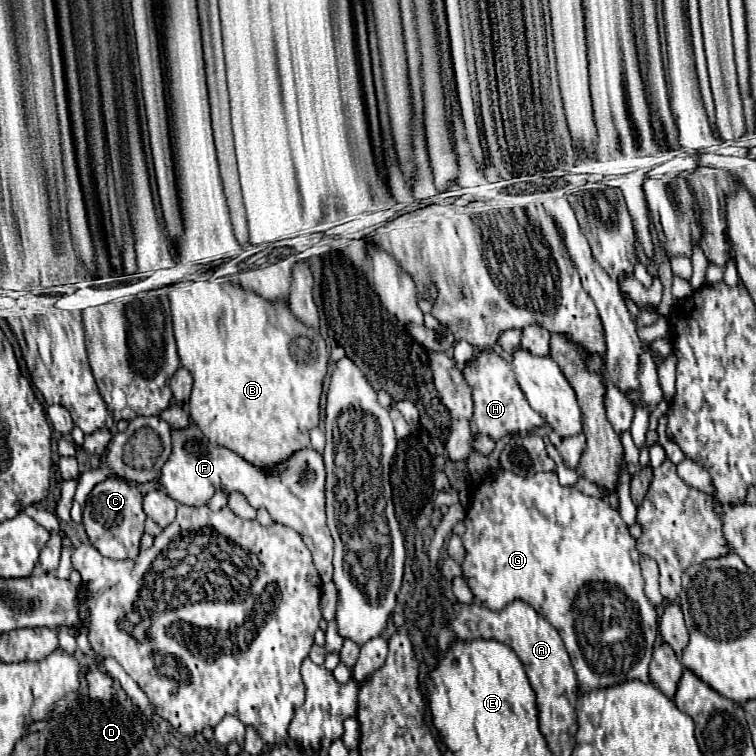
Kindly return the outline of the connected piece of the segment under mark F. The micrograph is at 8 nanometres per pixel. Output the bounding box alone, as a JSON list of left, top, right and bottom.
[160,425,336,621]

